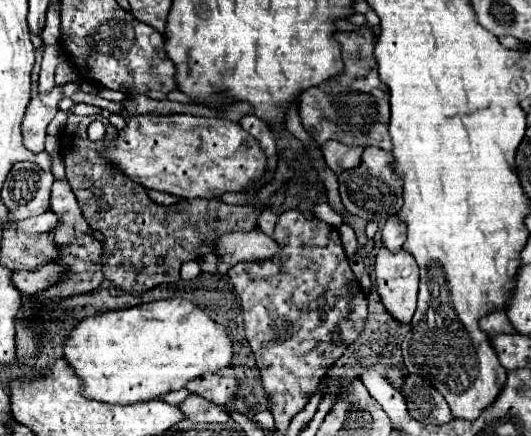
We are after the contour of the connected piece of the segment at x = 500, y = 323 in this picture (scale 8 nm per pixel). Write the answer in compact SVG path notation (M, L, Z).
M497 311L493 313L491 317L483 317L481 319L481 329L485 329L485 333L489 337L495 337L495 335L501 335L501 333L515 333L511 321L507 319L507 313L505 311Z

